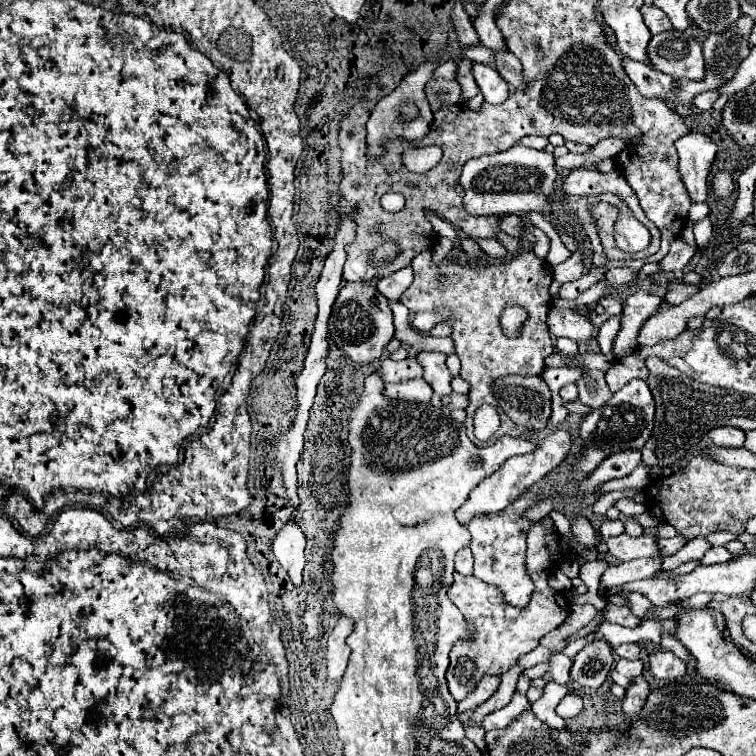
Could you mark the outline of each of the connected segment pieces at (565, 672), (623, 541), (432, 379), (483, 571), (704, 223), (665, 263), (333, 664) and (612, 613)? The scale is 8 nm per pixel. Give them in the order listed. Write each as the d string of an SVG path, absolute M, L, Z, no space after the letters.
M553 654L551 656L551 666L549 666L551 680L555 680L559 684L569 682L569 670L571 670L571 658L567 658L563 654Z
M627 534L607 538L607 552L611 558L625 562L625 560L635 560L635 558L649 558L659 554L659 546L655 544L655 538L651 536L641 536L641 538L631 538Z
M421 352L417 356L417 362L423 366L423 378L435 390L431 402L437 408L441 408L441 396L451 394L451 374L445 366L445 358L447 356L441 352Z
M529 488L525 490L525 494L521 494L521 498L505 506L501 514L483 514L483 516L479 514L477 518L473 518L473 522L469 522L469 532L473 536L471 550L475 556L475 576L485 580L487 584L501 588L507 602L517 608L527 606L533 594L533 582L525 572L525 540L527 540L529 528L535 522L527 520L525 512L539 502L541 502L539 494L533 488Z
M703 218L703 220L695 222L693 226L695 226L695 242L699 248L703 248L713 236L713 224L709 218Z
M677 238L677 240L671 244L669 254L661 260L661 270L663 270L663 272L681 270L681 268L693 258L695 252L697 252L697 246L691 246L691 244L687 244L683 238Z
M341 616L327 640L327 678L337 684L345 674L347 660L351 654L351 648L345 642L347 636L351 634L351 630L353 630L353 622L349 618Z
M607 604L603 620L615 622L615 624L621 624L621 626L631 626L631 628L641 624L641 620L629 608L625 608L625 606L613 606L613 604Z

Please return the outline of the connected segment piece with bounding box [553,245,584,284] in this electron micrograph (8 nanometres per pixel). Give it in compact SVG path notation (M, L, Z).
M581 245L565 262L553 266L553 279L560 283L578 280L583 275L584 267L582 260Z

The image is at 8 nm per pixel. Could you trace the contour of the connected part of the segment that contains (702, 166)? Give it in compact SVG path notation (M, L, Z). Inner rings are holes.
M689 132L675 142L679 152L679 172L689 190L693 202L705 202L709 194L709 170L717 154L717 146L709 142L709 136Z

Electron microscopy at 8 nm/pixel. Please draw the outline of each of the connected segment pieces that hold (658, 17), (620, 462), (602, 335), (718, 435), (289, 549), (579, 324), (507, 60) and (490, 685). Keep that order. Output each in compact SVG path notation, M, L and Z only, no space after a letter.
M643 4L639 12L643 14L645 24L651 30L651 34L659 34L659 32L665 32L665 30L671 30L673 28L671 22L669 22L669 18L665 18L665 14L661 10L657 10L655 6Z
M627 450L627 452L619 452L619 454L609 456L607 460L601 462L601 466L587 480L581 482L581 486L579 486L581 496L587 498L589 494L595 492L597 486L601 486L607 480L629 476L639 464L641 464L641 452L639 450Z
M611 316L611 318L599 328L597 342L599 342L603 354L611 354L613 340L615 340L615 336L617 336L617 330L619 330L619 316Z
M719 426L719 428L713 428L707 432L707 436L713 440L715 446L729 446L729 448L739 448L743 446L745 442L745 432L739 430L739 428L733 428L733 426Z
M287 522L273 542L273 552L279 564L287 570L295 586L303 584L303 566L305 566L305 536L295 522Z
M553 308L549 312L549 318L547 318L547 326L551 330L553 336L567 336L571 340L577 340L577 342L587 342L591 338L595 338L595 328L593 324L589 322L589 318L585 314L579 314L577 308Z
M495 52L495 58L497 58L495 68L507 80L511 90L525 90L527 82L523 78L523 66L515 58L515 54L511 54L511 52Z
M485 676L477 684L477 688L463 702L459 702L459 712L475 710L479 704L483 704L485 700L489 700L497 688L499 688L499 676Z

